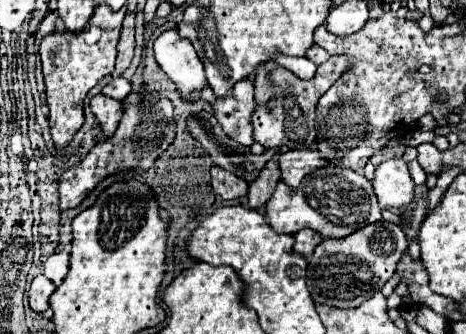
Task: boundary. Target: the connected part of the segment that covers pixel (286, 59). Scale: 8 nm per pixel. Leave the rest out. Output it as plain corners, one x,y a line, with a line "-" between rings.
279,54
279,56
275,58
275,62
279,62
283,68
291,70
293,74
297,74
297,78
303,78
303,80
313,78
313,74
315,74
315,70
317,70
315,64
313,64
311,60
307,60
307,58
293,58
293,56

